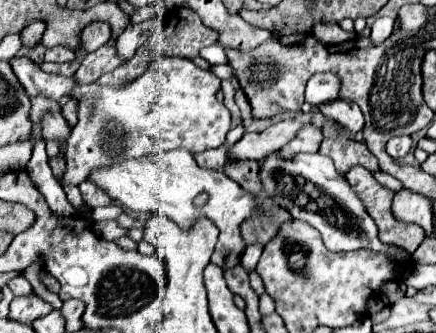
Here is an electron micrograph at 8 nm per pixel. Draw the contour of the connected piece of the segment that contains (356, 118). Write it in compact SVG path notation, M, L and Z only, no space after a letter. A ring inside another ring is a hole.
M335 99L329 105L321 105L321 113L333 119L343 129L347 129L349 133L359 133L363 129L363 113L355 103Z

